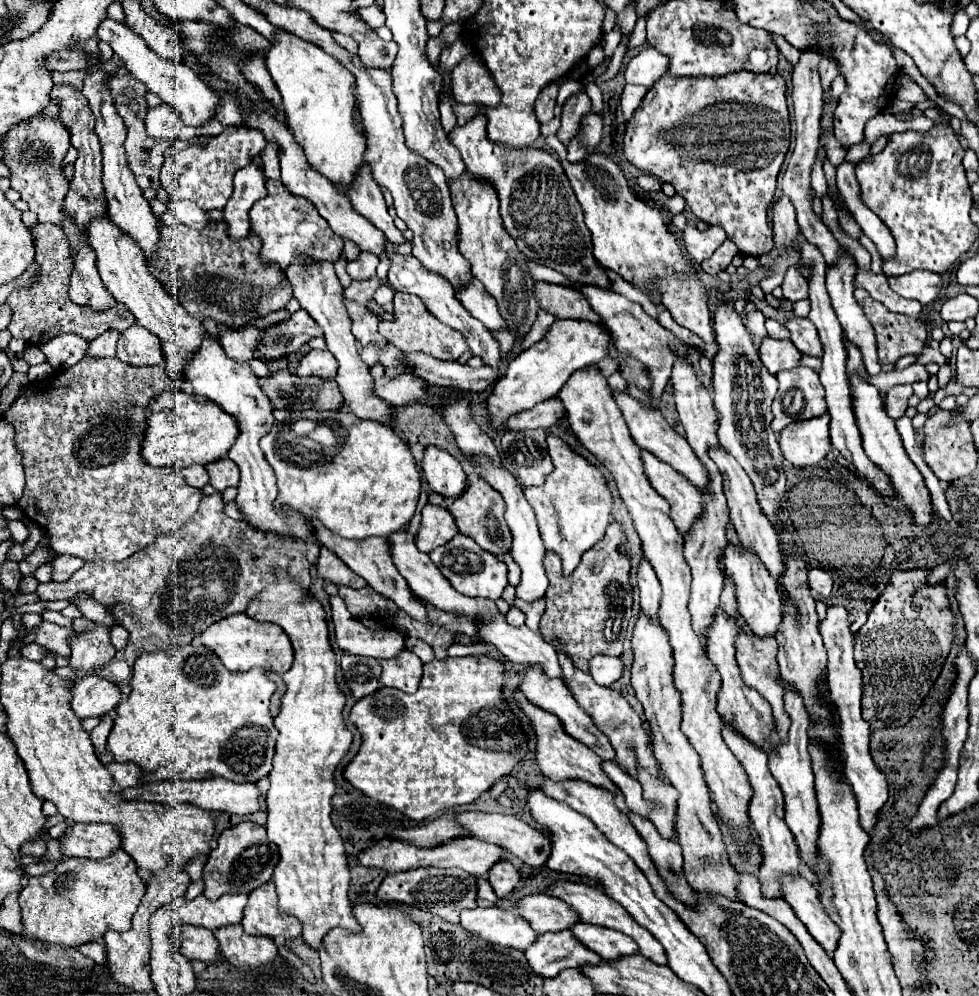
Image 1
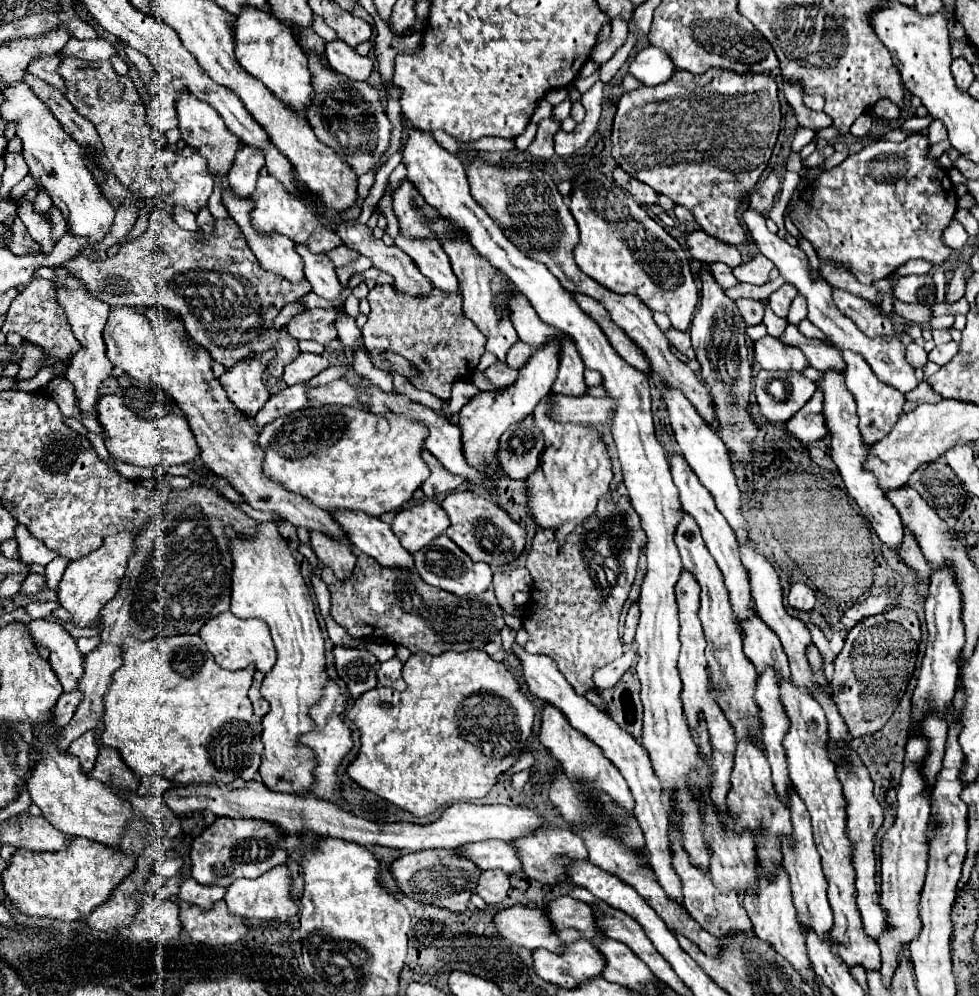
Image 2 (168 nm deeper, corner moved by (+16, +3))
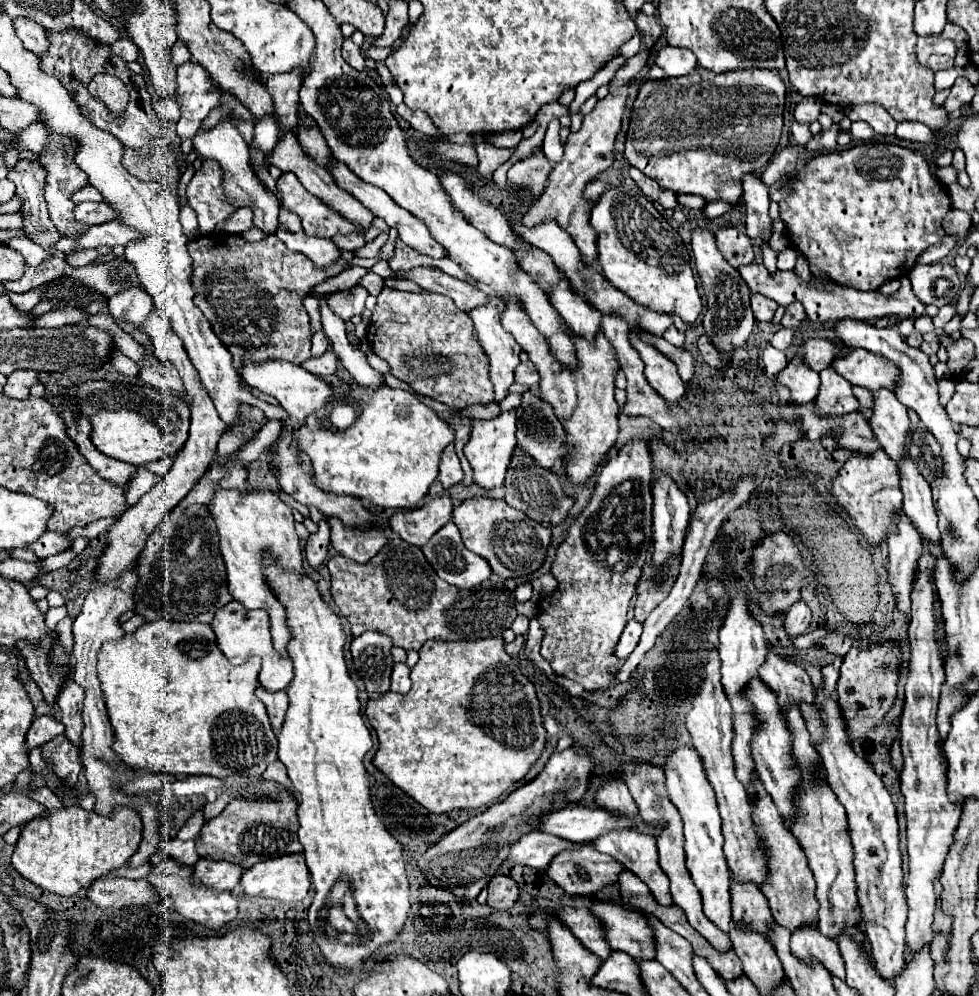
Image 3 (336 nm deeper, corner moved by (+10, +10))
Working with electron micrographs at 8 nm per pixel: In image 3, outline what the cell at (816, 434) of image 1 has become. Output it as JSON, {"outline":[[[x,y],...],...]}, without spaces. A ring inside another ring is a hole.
{"outline":[[[826,368],[820,372],[822,384],[820,394],[814,400],[814,408],[822,416],[844,416],[858,410],[858,400],[852,392],[850,382],[846,382],[838,372]]]}

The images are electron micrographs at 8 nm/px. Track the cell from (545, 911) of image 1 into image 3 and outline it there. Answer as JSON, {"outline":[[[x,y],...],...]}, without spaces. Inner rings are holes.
{"outline":[[[604,900],[594,902],[590,910],[606,926],[612,950],[622,950],[636,960],[654,960],[654,930],[650,928],[650,922],[642,918],[642,914],[634,914],[632,910]]]}

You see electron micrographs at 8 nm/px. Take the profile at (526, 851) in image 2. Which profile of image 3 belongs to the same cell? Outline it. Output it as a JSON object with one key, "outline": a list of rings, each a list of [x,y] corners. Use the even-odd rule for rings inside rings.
{"outline":[[[578,846],[578,850],[562,852],[558,858],[554,858],[554,864],[548,868],[548,876],[568,894],[574,896],[594,896],[602,888],[612,886],[618,882],[618,876],[624,872],[624,866],[610,858],[608,854],[600,854],[594,846]]]}

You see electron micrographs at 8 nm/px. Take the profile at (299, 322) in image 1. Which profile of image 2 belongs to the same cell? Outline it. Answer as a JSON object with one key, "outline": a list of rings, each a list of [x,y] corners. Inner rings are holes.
{"outline":[[[308,309],[308,311],[302,311],[298,315],[292,317],[292,321],[288,325],[284,325],[286,333],[296,337],[296,339],[312,339],[316,343],[322,343],[322,345],[328,345],[330,341],[336,339],[336,329],[332,325],[332,309]]]}

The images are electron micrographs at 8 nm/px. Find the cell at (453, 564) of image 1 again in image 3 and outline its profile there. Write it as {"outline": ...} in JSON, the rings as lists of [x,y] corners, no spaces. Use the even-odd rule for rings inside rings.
{"outline":[[[452,522],[442,526],[422,546],[422,552],[426,560],[434,566],[436,574],[458,588],[474,588],[488,580],[488,576],[492,574],[486,560],[466,550],[460,540],[460,532]]]}

